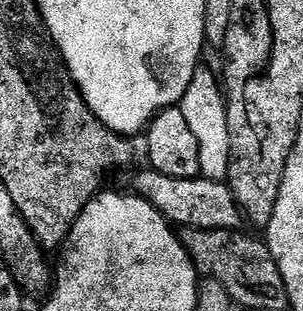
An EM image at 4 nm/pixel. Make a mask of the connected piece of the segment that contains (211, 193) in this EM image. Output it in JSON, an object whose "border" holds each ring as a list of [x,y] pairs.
{"border":[[[144,167],[144,172],[135,180],[134,191],[145,202],[149,202],[172,225],[186,230],[225,230],[236,231],[239,223],[244,223],[245,217],[235,195],[231,192],[231,185],[221,180],[204,180],[202,178],[169,178],[169,174],[161,174],[156,168]]]}

